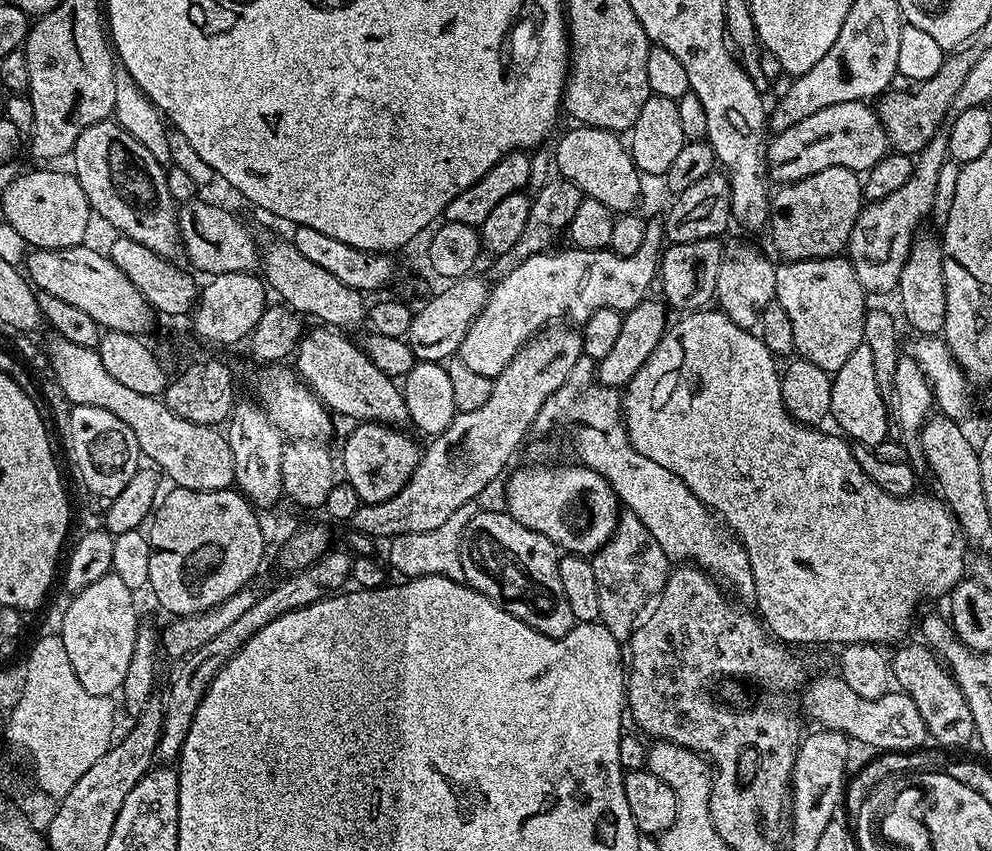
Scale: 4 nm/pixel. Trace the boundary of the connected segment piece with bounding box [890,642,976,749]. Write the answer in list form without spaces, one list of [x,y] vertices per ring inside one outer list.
[[[923,643],[904,647],[897,647],[893,651],[897,652],[891,653],[892,678],[895,687],[911,696],[914,706],[918,706],[924,725],[928,727],[929,737],[945,744],[940,745],[945,749],[952,748],[955,744],[964,744],[968,739],[971,741],[976,730],[974,714],[970,714],[970,706],[966,706],[966,698],[951,672],[944,667],[936,653]]]

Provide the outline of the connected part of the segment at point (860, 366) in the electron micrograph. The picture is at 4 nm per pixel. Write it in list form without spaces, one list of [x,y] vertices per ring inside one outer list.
[[[860,344],[850,358],[846,358],[846,363],[832,376],[832,410],[831,419],[836,419],[836,424],[841,428],[849,441],[875,446],[890,436],[890,408],[886,403],[886,397],[878,390],[878,381],[874,375],[874,357],[870,354],[870,346]]]

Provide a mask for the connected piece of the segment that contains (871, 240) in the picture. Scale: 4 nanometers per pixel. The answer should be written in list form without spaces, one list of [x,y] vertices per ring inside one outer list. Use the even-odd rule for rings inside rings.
[[[947,131],[936,132],[918,153],[912,169],[910,182],[899,190],[894,190],[881,200],[865,203],[854,222],[854,230],[850,230],[850,238],[846,255],[854,266],[854,274],[858,274],[858,282],[862,282],[865,293],[888,292],[897,287],[902,274],[902,266],[906,266],[906,258],[912,249],[912,242],[918,235],[920,223],[924,215],[929,215],[934,206],[934,190],[938,190],[938,174],[949,159]]]

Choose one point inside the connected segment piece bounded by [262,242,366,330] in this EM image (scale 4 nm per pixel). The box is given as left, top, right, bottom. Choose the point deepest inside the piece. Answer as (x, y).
(307, 290)

